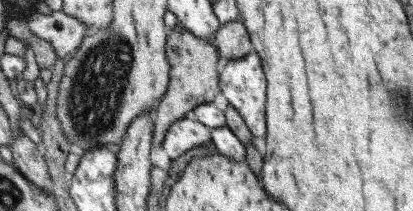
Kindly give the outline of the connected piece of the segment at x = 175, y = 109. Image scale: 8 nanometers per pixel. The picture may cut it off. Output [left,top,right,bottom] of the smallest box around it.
[152,24,220,146]

